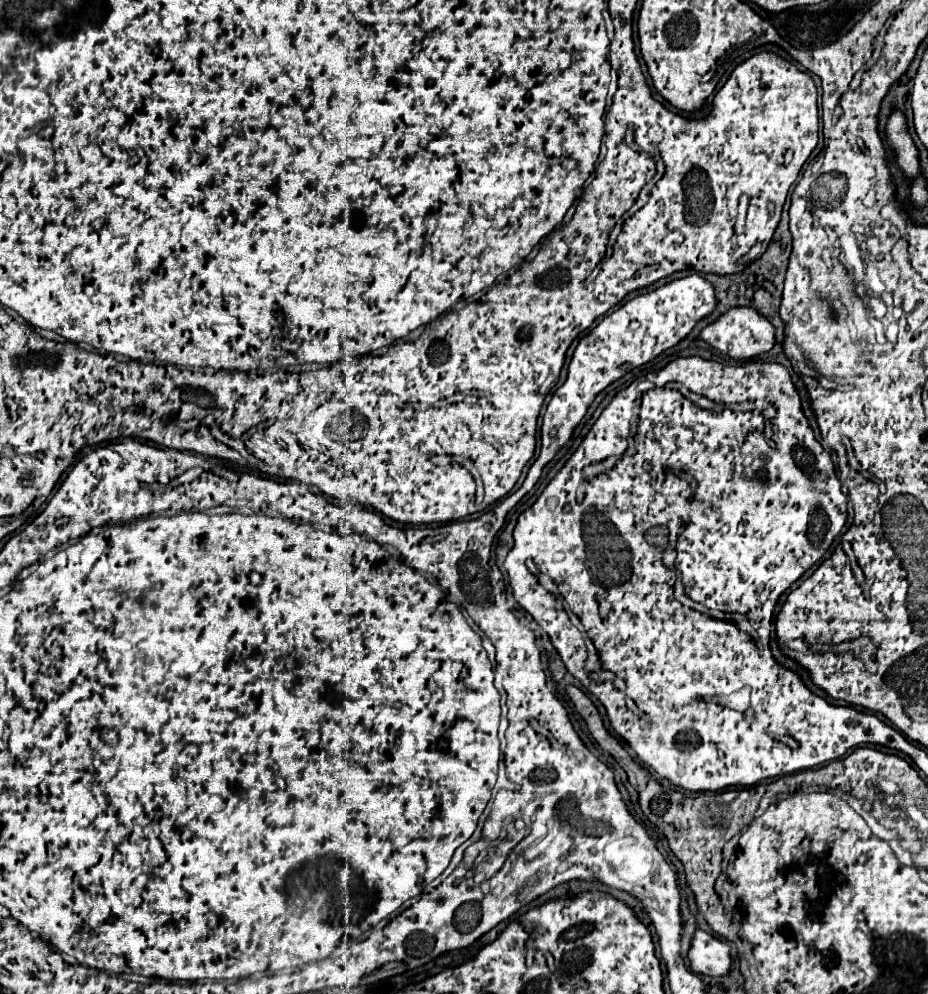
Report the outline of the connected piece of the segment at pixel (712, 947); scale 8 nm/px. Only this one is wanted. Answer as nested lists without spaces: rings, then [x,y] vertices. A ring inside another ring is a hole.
[[[696,930],[690,950],[688,950],[690,968],[696,974],[704,976],[724,976],[730,970],[730,946],[716,936]]]

